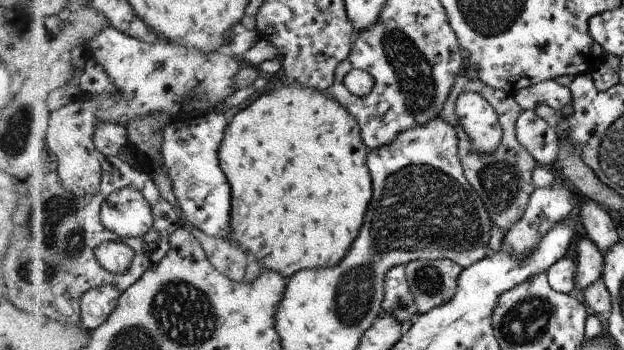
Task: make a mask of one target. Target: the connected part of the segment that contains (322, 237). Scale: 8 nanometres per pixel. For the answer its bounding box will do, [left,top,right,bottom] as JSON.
[220,80,375,280]

